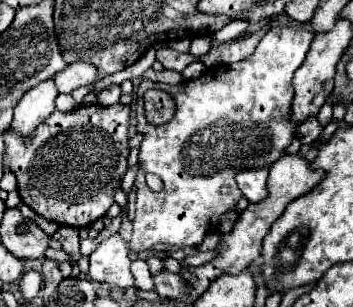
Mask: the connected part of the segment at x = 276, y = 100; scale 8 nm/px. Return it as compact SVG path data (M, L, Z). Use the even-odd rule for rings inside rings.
M276 25L272 27L256 45L254 53L238 63L222 65L216 69L204 71L202 77L182 81L178 85L166 85L166 83L152 83L142 81L136 89L136 119L138 119L138 131L144 133L144 141L140 145L140 173L136 177L138 197L136 197L136 213L134 213L134 233L130 241L124 241L120 233L110 235L106 241L102 241L96 251L90 255L90 269L88 275L106 285L114 287L134 287L134 277L130 271L130 251L146 251L152 249L158 243L170 245L170 247L190 247L200 245L202 239L218 231L220 217L230 211L242 193L236 187L236 173L246 169L270 169L274 161L286 155L288 145L298 135L298 125L290 119L292 113L292 77L294 71L302 65L310 41L314 39L314 31L308 27L294 27L294 25ZM148 89L162 89L168 91L176 99L176 115L164 123L164 125L152 125L146 121L144 111L144 93ZM154 173L164 181L164 189L160 193L154 193L148 189L144 175ZM220 187L230 187L230 195L222 195Z

